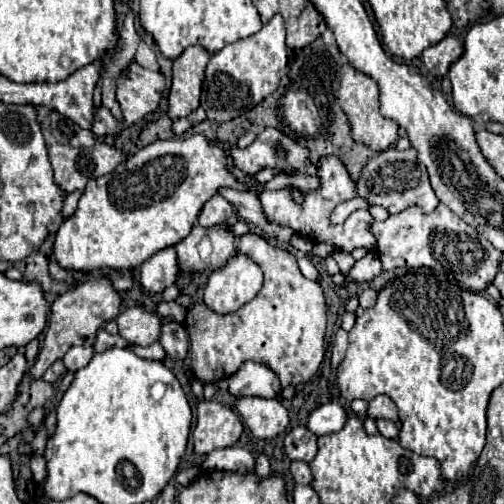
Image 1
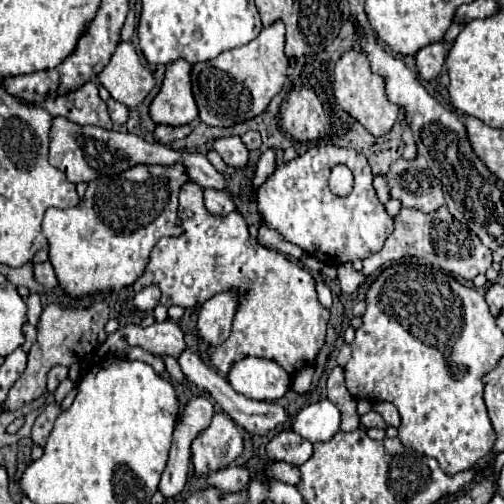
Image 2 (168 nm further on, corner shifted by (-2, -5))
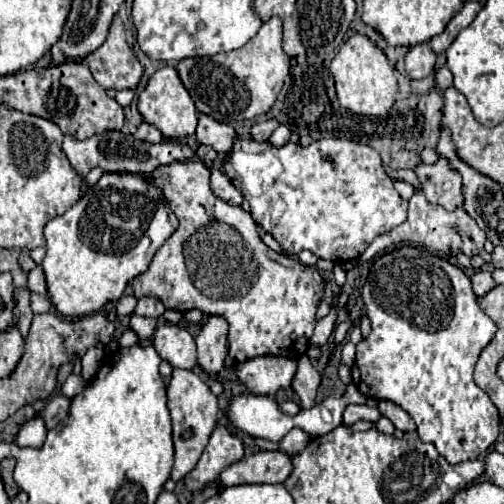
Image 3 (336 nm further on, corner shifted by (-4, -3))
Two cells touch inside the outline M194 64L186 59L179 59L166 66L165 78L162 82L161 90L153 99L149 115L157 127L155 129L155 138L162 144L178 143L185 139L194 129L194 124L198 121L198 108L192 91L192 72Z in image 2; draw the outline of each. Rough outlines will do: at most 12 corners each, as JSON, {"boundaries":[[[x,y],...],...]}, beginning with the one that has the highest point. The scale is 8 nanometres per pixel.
{"boundaries":[[[166,66],[149,110],[155,124],[197,123],[194,66]],[[195,123],[172,127],[157,125],[162,144],[178,143],[191,134]]]}

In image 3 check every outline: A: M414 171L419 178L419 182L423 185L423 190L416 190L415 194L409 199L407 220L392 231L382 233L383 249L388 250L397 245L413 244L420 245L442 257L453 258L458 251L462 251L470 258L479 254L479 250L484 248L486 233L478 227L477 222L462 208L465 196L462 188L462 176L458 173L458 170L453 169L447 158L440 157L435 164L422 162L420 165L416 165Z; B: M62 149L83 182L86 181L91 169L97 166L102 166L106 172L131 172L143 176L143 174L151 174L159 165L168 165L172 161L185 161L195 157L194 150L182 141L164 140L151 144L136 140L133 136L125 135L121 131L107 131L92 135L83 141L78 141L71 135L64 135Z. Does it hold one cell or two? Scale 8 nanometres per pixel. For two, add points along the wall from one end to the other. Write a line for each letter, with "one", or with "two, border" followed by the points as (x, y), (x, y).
A: two, border (422, 190), (428, 200), (440, 204), (447, 210), (461, 208)
B: one

